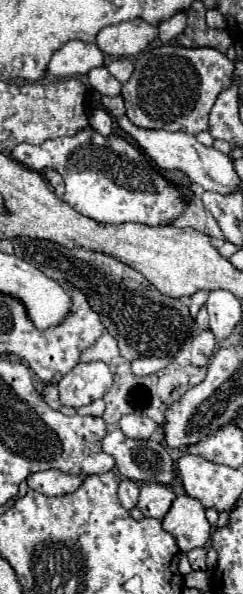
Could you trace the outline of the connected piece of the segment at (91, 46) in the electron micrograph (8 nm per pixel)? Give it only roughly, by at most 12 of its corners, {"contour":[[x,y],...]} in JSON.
{"contour":[[68,41],[47,74],[59,79],[86,75],[104,65],[96,43]]}

